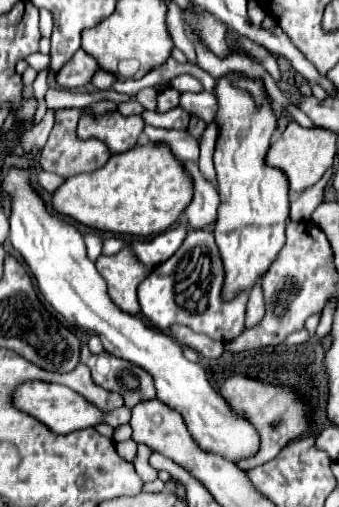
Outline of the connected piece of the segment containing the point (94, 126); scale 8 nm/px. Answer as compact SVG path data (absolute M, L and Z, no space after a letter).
M110 111L104 115L82 115L76 133L80 139L100 139L116 155L132 149L143 129L140 115L126 117L120 111Z

